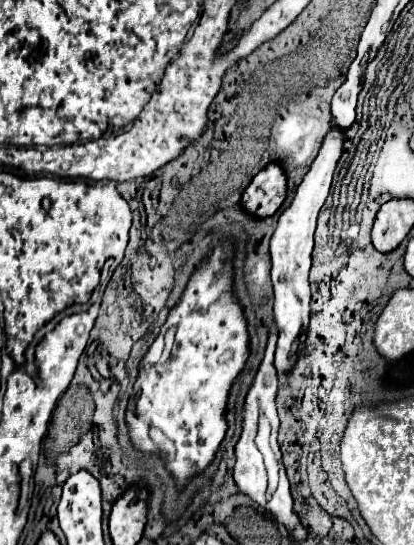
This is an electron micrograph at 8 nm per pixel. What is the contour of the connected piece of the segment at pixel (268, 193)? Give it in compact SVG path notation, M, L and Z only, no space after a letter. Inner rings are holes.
M273 161L253 177L251 185L241 197L241 205L257 217L269 217L279 209L285 197L287 175L283 165L279 161Z

